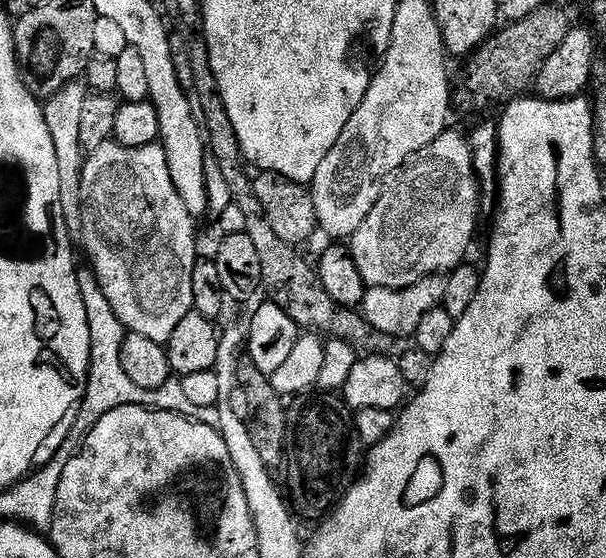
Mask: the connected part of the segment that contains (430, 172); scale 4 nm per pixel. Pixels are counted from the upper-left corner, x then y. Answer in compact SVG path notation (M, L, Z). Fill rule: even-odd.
M447 129L410 157L387 181L376 208L368 212L368 220L348 242L367 287L412 288L433 274L445 276L463 265L478 226L478 194L470 139L465 133Z

